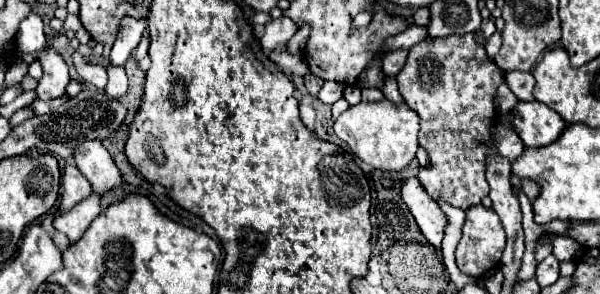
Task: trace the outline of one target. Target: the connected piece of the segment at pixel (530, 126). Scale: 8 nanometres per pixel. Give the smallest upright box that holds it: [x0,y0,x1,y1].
[513,102,565,148]

